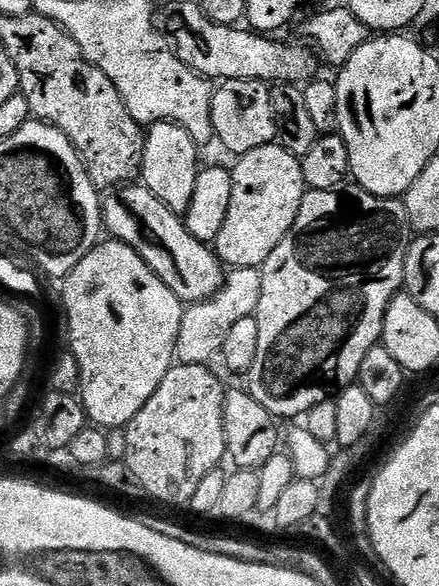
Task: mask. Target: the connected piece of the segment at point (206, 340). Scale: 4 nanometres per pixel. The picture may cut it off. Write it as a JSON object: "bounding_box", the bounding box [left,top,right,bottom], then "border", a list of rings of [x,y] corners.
{"bounding_box":[176,269,262,365],"border":[[[232,269],[225,276],[224,286],[211,297],[209,301],[197,301],[189,304],[184,310],[182,319],[182,331],[178,331],[178,343],[176,344],[176,361],[181,365],[208,365],[212,360],[219,358],[222,353],[222,335],[234,323],[253,316],[258,307],[258,299],[262,299],[262,275],[260,269]]]}

